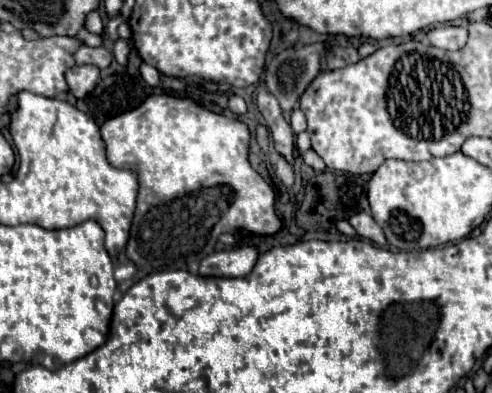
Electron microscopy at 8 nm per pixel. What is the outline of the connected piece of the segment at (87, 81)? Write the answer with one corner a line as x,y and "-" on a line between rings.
74,65
66,71
66,83
74,97
82,99
98,83
100,69
96,65

